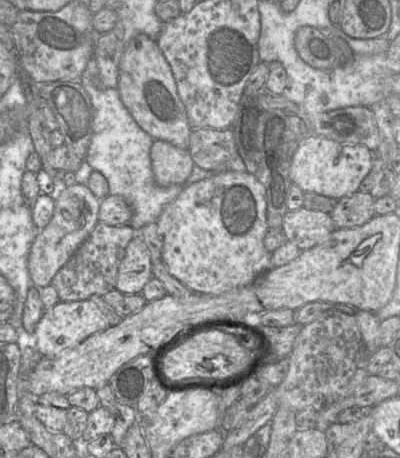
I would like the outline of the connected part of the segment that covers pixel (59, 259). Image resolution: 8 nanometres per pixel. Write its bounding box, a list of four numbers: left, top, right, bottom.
[28,185,100,288]

